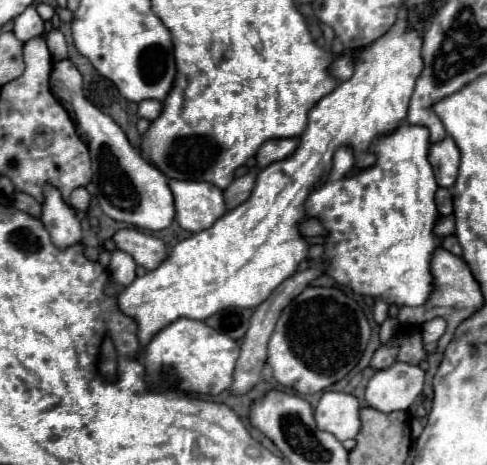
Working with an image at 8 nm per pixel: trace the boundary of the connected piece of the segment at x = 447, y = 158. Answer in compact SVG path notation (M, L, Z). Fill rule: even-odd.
M452 137L430 147L430 163L440 187L452 187L460 169L460 151Z

